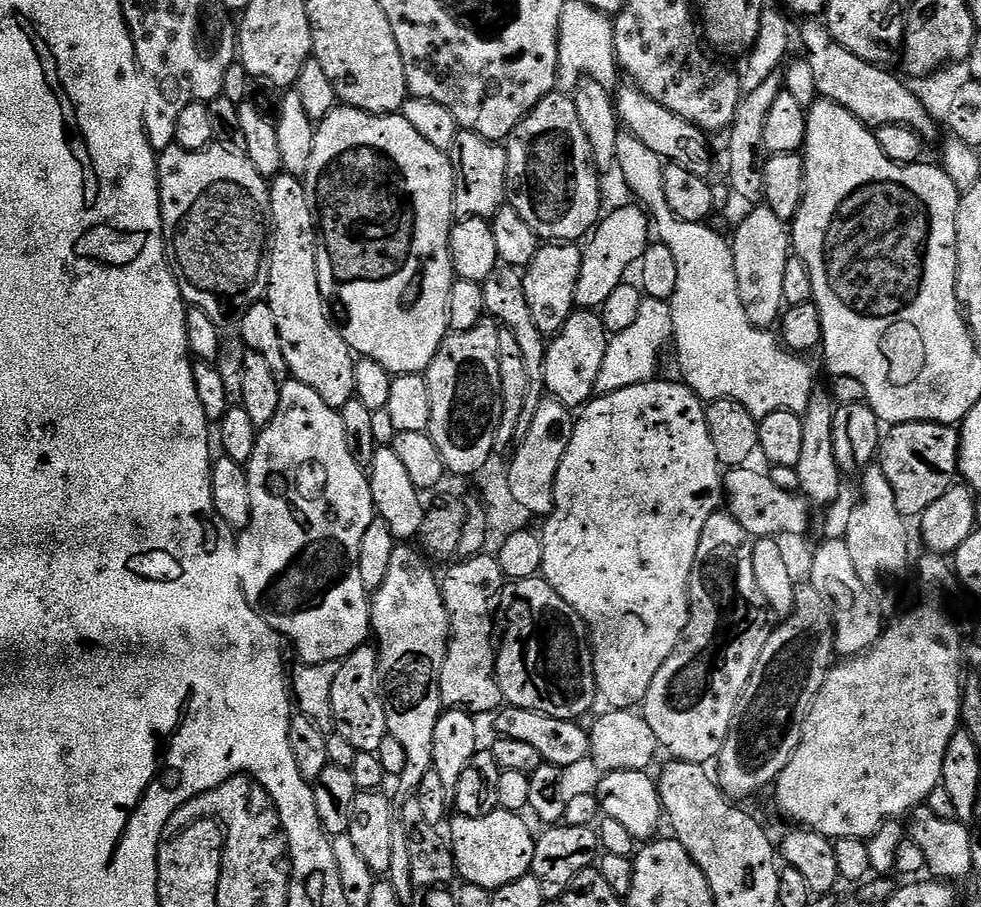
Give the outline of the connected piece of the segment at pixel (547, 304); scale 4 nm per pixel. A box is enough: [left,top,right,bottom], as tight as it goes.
[523,242,583,338]

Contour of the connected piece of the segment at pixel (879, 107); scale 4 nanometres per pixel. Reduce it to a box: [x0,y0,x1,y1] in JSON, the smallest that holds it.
[800,18,938,138]

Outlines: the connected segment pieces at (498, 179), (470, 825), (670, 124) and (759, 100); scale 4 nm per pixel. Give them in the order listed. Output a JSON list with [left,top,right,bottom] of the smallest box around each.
[[448,131,508,221],[450,810,536,890],[614,86,709,170],[726,75,782,206]]

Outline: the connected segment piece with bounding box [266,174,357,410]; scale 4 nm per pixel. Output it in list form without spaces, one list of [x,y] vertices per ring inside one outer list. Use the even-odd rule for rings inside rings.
[[[287,174],[271,177],[268,202],[270,251],[266,256],[266,303],[278,325],[278,338],[282,338],[282,355],[286,357],[289,377],[310,386],[326,406],[339,410],[346,402],[356,399],[354,366],[357,357],[352,348],[346,346],[318,286],[318,225],[314,205],[303,179]]]

